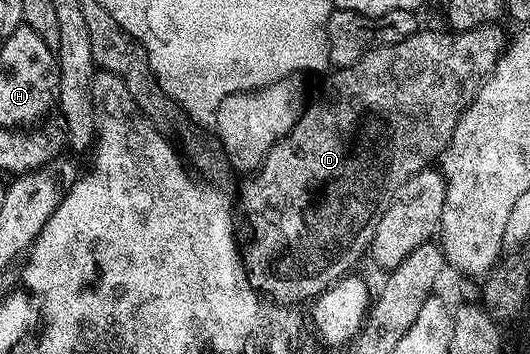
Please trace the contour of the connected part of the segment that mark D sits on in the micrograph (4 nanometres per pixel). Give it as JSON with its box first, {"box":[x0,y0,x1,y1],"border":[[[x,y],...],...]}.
{"box":[240,25,506,305],"border":[[[489,25],[475,27],[469,31],[420,29],[400,43],[373,46],[356,63],[333,70],[327,76],[329,79],[323,80],[323,91],[318,108],[313,108],[313,111],[304,110],[300,114],[296,124],[268,150],[263,163],[245,178],[248,180],[240,187],[240,207],[244,210],[244,219],[248,222],[249,229],[252,230],[252,244],[249,245],[248,251],[246,247],[242,258],[248,272],[248,279],[261,296],[269,295],[272,298],[271,302],[276,305],[304,305],[300,304],[304,302],[307,304],[323,295],[333,283],[338,283],[345,278],[363,255],[365,258],[366,252],[374,241],[374,233],[378,233],[378,223],[382,221],[386,209],[390,209],[390,205],[396,199],[398,189],[402,189],[402,185],[406,185],[410,177],[414,177],[420,171],[429,170],[435,164],[432,162],[435,159],[437,162],[447,151],[448,143],[452,139],[462,113],[468,110],[480,91],[481,83],[491,76],[497,61],[504,54],[506,38],[504,39],[503,33],[498,28],[499,26]]]}

